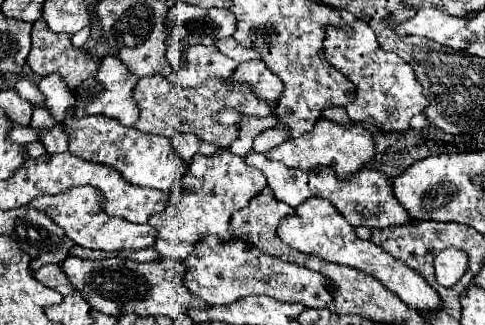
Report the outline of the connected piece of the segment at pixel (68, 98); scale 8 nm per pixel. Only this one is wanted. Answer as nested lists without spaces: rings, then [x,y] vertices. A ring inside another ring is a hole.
[[[51,74],[51,76],[45,76],[39,84],[39,90],[41,94],[47,98],[47,108],[51,112],[51,116],[61,123],[61,120],[65,118],[65,112],[67,108],[71,108],[75,104],[75,98],[73,94],[67,90],[65,82],[59,78],[59,74]]]

